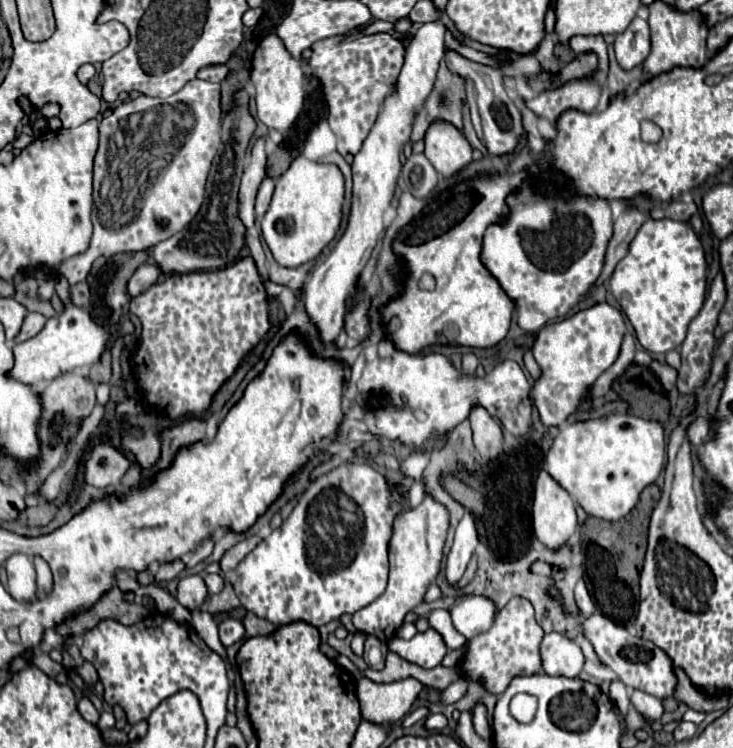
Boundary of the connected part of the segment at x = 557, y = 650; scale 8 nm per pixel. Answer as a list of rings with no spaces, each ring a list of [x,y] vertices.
[[[550,632],[544,636],[540,644],[540,656],[542,656],[542,668],[548,676],[576,678],[584,666],[580,646],[558,632]]]

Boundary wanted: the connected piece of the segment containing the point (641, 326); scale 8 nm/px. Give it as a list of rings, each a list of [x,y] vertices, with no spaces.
[[[662,218],[648,220],[638,230],[628,254],[618,262],[610,278],[610,290],[634,326],[642,348],[660,354],[676,350],[684,342],[690,320],[704,304],[706,278],[708,264],[704,248],[692,226]]]

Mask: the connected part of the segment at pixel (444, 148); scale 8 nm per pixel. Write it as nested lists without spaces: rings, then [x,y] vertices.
[[[434,122],[426,132],[424,156],[442,178],[452,178],[472,162],[472,148],[466,138],[446,122]]]

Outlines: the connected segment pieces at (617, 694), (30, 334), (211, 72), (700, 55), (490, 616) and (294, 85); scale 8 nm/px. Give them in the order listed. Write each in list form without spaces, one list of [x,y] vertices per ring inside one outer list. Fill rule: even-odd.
[[[614,678],[610,684],[610,692],[608,692],[610,700],[616,704],[616,708],[626,714],[630,708],[630,690],[624,686],[624,682],[620,678]]]
[[[30,312],[24,320],[24,326],[22,326],[22,332],[18,334],[18,342],[24,342],[24,340],[30,340],[34,338],[46,324],[46,316],[38,314],[38,312]]]
[[[214,66],[214,68],[202,68],[198,72],[198,78],[202,80],[210,80],[210,82],[222,82],[228,74],[228,68],[226,66]]]
[[[658,2],[650,6],[650,32],[652,32],[652,50],[650,56],[644,60],[644,82],[652,80],[658,74],[670,72],[676,66],[686,66],[686,68],[702,68],[708,62],[706,54],[706,34],[708,28],[700,22],[702,18],[698,12],[674,12],[674,8],[666,8],[666,4]]]
[[[468,596],[462,602],[454,604],[450,608],[450,614],[454,628],[462,636],[474,638],[490,628],[496,616],[496,608],[484,596]]]
[[[276,34],[266,36],[254,52],[250,82],[256,88],[258,120],[278,132],[288,132],[304,108],[304,74],[302,64],[294,60]]]

